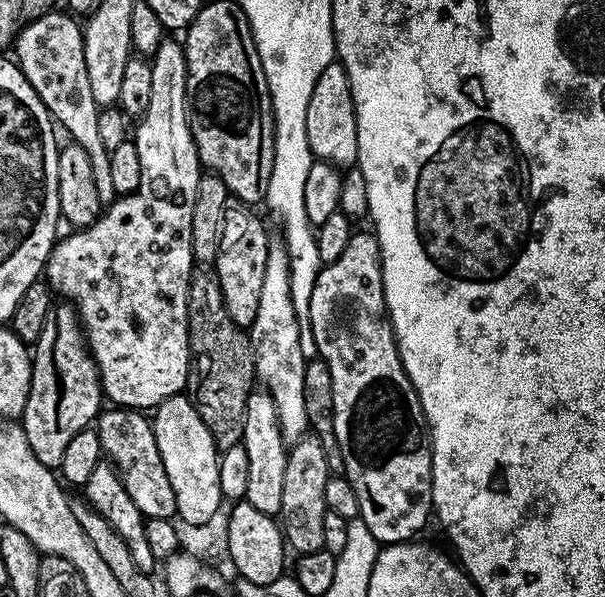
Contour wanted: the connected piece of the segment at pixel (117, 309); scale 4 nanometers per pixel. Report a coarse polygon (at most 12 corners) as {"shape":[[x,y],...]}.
{"shape":[[150,57],[139,190],[57,239],[103,395],[154,410],[190,384],[202,175],[186,58]]}

